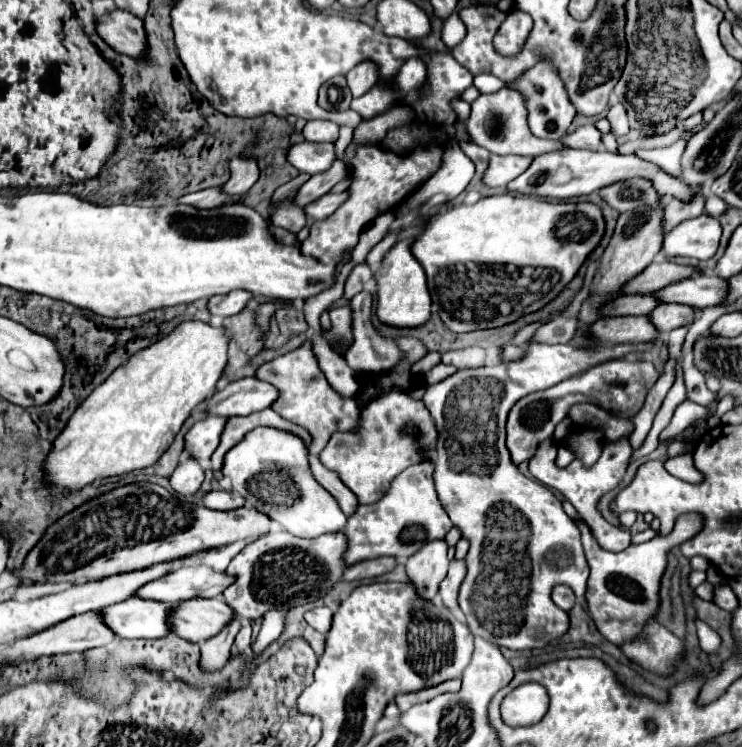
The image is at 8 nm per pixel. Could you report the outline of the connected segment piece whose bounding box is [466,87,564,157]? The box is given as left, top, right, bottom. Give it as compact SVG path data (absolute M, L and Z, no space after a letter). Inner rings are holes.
M502 87L492 95L482 95L472 103L472 115L466 123L466 131L470 139L488 149L494 155L522 155L522 157L536 157L546 151L562 149L564 145L552 143L550 139L536 139L526 123L526 105L518 91Z

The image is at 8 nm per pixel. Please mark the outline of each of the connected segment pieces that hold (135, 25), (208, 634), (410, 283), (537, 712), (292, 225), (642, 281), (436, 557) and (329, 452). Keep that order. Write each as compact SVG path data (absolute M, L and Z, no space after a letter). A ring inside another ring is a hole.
M108 11L96 21L96 31L114 51L130 57L142 57L148 47L142 19L128 11Z
M188 599L170 615L172 631L188 641L200 643L216 637L234 619L232 607L218 599Z
M404 239L396 243L384 257L380 269L374 273L376 279L376 317L390 327L398 329L414 329L424 325L430 319L430 293L426 287L426 275L420 263L410 253L410 245L414 239Z
M526 684L512 691L512 699L502 701L502 719L506 725L522 727L538 723L548 711L548 693L544 689L526 689Z
M302 173L302 175L298 175L296 179L280 186L274 192L270 205L270 221L272 221L274 227L284 227L286 231L298 233L300 229L306 226L307 220L304 213L292 204L294 204L294 198L300 189L300 185L304 181L308 181L310 177L310 175ZM292 215L295 215L293 220Z
M660 259L650 263L646 271L642 271L640 275L636 275L632 281L626 283L624 291L630 293L656 293L672 283L678 283L682 279L690 279L698 273L696 267L686 267L686 265L676 265L672 261L664 261Z
M446 541L424 543L422 549L406 561L406 575L422 599L434 601L438 587L448 573Z
M392 391L392 395L384 395L384 399L376 399L376 403L364 407L364 419L360 419L356 431L334 433L320 453L320 461L338 473L342 483L354 491L358 503L368 505L380 501L388 493L398 473L422 461L418 449L432 449L436 439L438 431L424 403L410 399L406 393Z

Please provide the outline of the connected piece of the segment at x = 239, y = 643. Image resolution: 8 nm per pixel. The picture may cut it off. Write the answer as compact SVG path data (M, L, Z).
M244 619L244 621L242 621L242 629L240 629L240 633L236 635L236 641L234 641L234 645L232 645L232 657L236 657L236 655L244 653L244 651L250 647L250 641L252 641L250 637L252 637L250 621L248 621L248 619Z

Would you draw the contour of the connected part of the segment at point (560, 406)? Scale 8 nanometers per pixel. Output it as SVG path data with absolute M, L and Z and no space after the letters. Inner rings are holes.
M624 357L624 359L610 359L608 363L590 367L588 371L582 371L580 375L564 379L550 389L522 397L512 407L508 415L508 425L506 425L506 431L508 431L506 445L512 455L512 461L516 465L520 465L522 461L528 461L536 453L538 445L544 439L552 437L554 427L568 415L568 409L576 403L596 403L598 407L604 407L608 413L616 417L634 417L640 411L644 397L656 383L656 379L658 379L658 373L650 361Z

